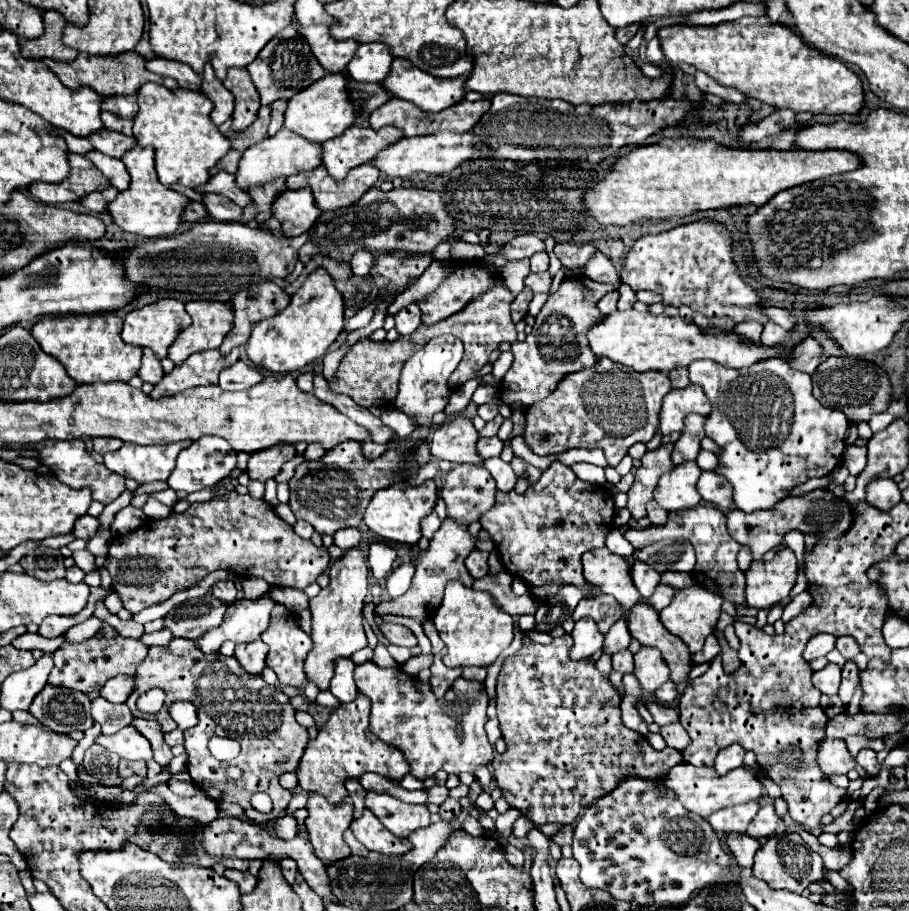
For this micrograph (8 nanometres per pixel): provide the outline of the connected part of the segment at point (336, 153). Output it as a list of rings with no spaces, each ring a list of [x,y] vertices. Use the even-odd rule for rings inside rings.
[[[350,127],[340,139],[332,139],[328,143],[322,143],[324,149],[324,165],[328,173],[340,181],[344,175],[364,163],[370,163],[376,159],[376,155],[390,147],[392,143],[398,143],[404,137],[404,133],[396,127],[382,127],[380,131],[366,129],[366,127]]]

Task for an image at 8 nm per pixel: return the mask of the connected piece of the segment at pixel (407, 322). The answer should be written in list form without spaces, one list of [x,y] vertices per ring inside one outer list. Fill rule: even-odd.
[[[410,303],[408,307],[404,307],[402,311],[398,311],[394,315],[396,321],[396,331],[398,335],[412,335],[418,327],[420,327],[420,309],[416,307],[416,303]]]

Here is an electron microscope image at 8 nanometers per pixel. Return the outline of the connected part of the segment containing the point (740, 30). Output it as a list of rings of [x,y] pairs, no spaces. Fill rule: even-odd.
[[[742,17],[736,23],[722,23],[714,27],[660,27],[658,37],[662,43],[662,51],[666,59],[676,63],[690,63],[696,69],[708,73],[722,85],[730,85],[740,89],[744,95],[752,99],[760,99],[776,109],[792,109],[796,113],[828,113],[828,115],[858,115],[864,107],[864,89],[860,77],[848,69],[842,61],[820,55],[820,51],[812,49],[798,33],[794,33],[788,25],[774,23],[770,17]]]

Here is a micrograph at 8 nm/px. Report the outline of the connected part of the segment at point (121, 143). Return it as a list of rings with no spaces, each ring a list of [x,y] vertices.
[[[100,131],[100,135],[92,135],[90,143],[104,155],[110,155],[114,159],[122,159],[122,155],[130,149],[136,147],[136,139],[128,137],[124,133],[114,133],[114,131]]]

